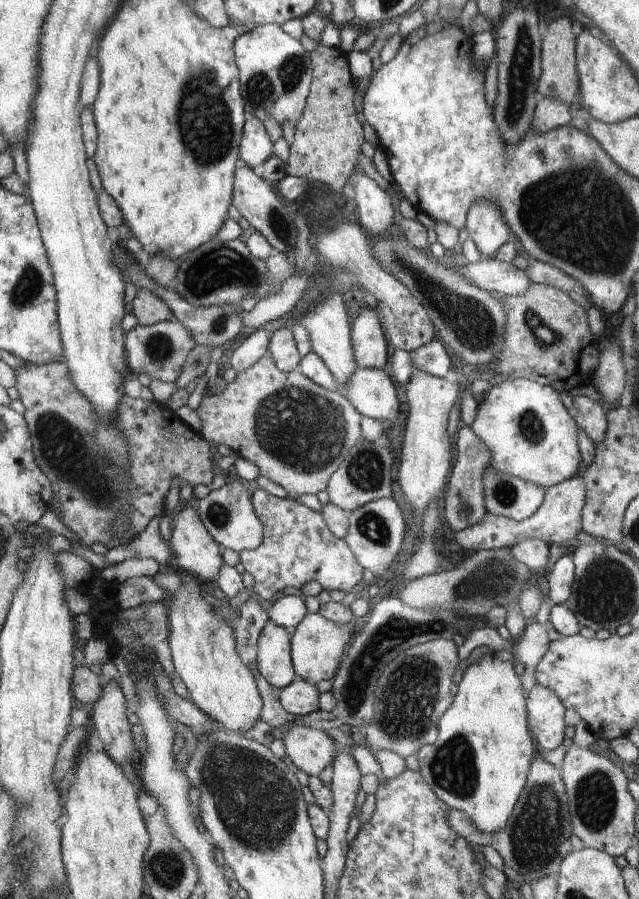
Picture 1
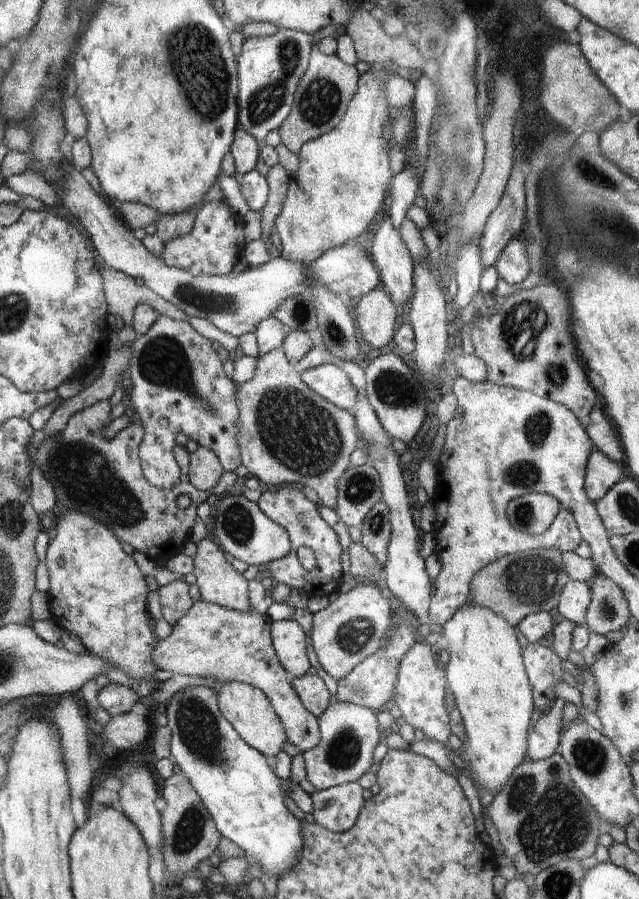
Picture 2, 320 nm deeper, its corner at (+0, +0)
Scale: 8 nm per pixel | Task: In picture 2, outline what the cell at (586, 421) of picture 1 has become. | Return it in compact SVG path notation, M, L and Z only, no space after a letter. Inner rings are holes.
M593 447L586 462L586 494L592 502L600 500L623 475L622 465L610 460L598 448Z

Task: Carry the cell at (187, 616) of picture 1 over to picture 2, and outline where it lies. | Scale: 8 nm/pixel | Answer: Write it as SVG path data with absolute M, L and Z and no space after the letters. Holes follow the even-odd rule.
M226 680L226 682L218 684L214 689L220 714L225 720L228 720L228 723L244 740L244 743L258 750L264 756L276 757L286 744L286 734L284 734L282 722L278 720L272 704L270 704L264 692L250 684L235 682L234 680Z

